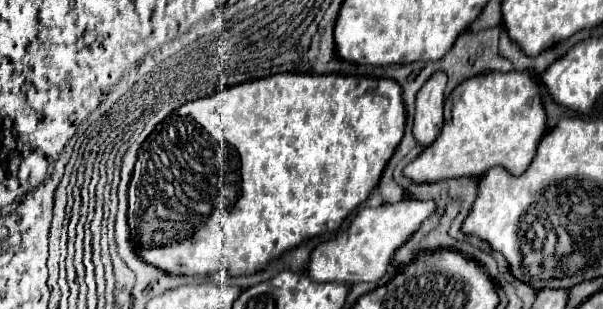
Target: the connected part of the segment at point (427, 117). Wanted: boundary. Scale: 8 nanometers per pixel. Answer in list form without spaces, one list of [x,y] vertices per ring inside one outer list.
[[[434,72],[416,94],[416,116],[414,116],[412,134],[416,142],[422,146],[432,144],[438,132],[442,130],[446,82],[448,78],[444,72]]]

